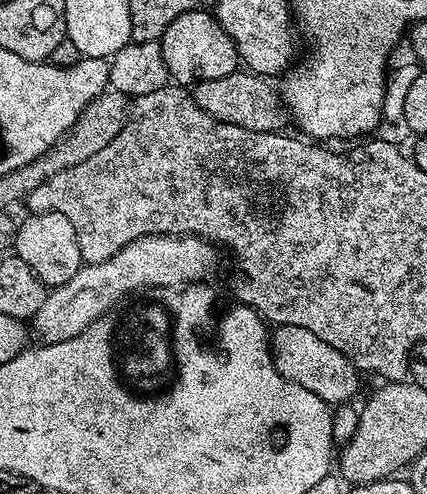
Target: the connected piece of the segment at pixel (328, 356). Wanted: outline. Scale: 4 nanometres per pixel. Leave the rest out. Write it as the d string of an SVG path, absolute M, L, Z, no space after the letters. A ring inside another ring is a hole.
M296 325L275 326L272 331L274 364L283 379L292 381L308 393L316 393L328 405L349 404L358 391L360 372L354 362L340 349L332 349L328 341L320 341L316 333L300 329Z

